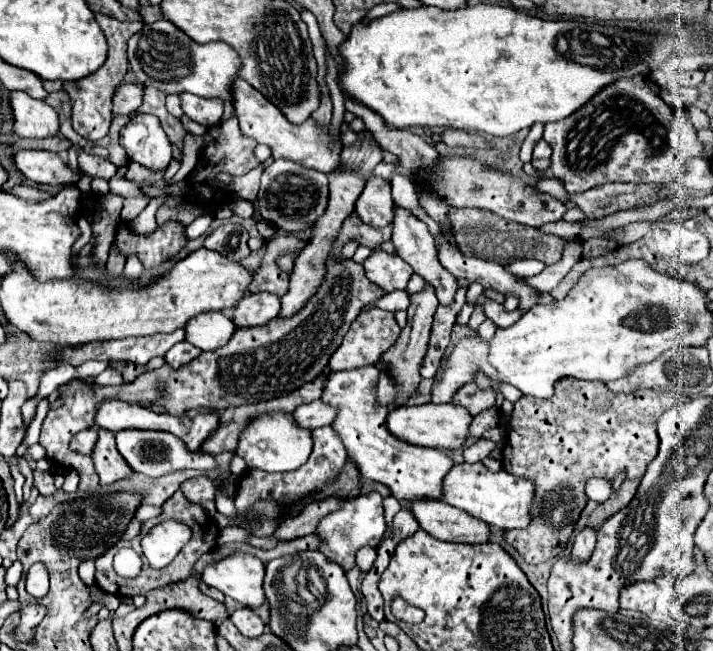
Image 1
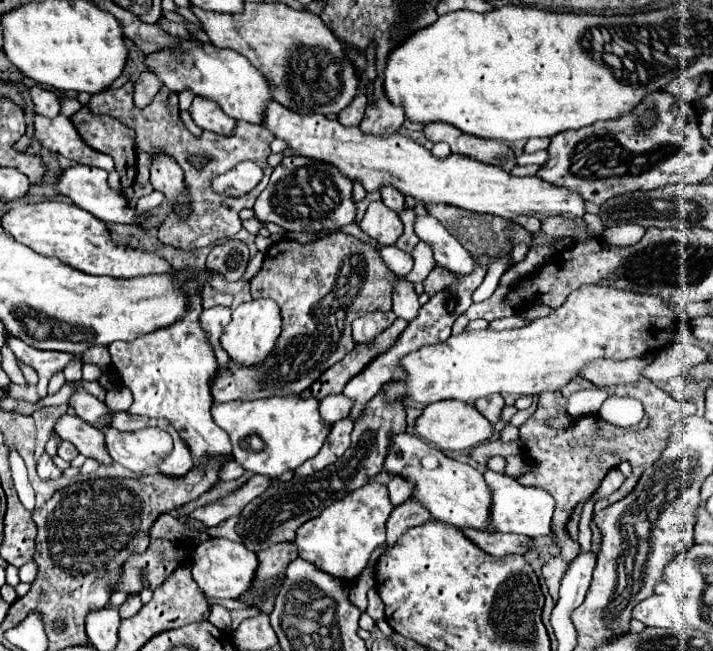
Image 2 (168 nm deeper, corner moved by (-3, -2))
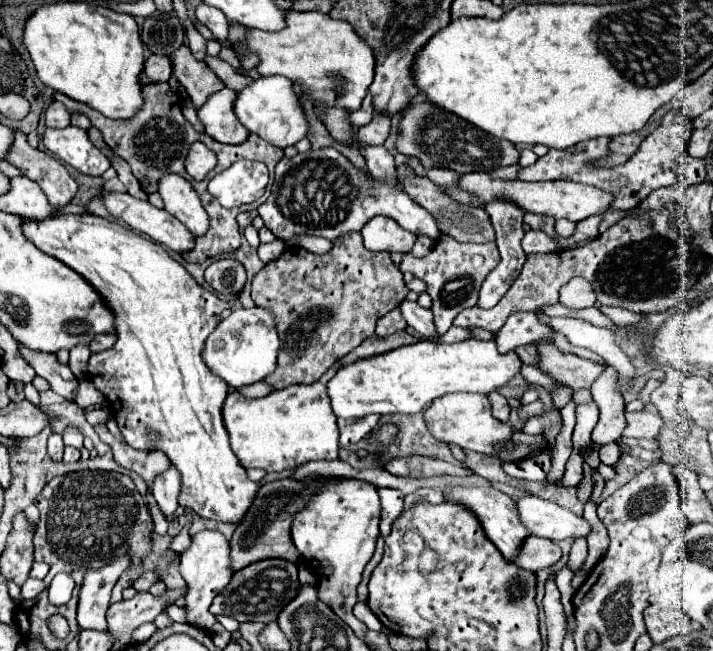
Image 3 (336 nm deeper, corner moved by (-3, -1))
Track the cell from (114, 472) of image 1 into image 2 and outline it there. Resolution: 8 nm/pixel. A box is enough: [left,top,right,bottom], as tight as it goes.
[55,414,113,466]

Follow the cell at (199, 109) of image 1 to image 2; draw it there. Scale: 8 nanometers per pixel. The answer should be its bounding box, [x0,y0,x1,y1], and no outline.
[191,96,235,136]

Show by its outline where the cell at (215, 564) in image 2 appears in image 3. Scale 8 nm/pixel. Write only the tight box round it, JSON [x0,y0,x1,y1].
[179,531,233,631]

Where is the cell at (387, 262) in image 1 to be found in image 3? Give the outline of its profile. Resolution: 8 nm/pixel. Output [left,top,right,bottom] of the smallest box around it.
[399,301,435,337]

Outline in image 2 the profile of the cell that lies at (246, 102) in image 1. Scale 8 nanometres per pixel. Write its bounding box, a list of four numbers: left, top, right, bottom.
[263,102,585,220]

